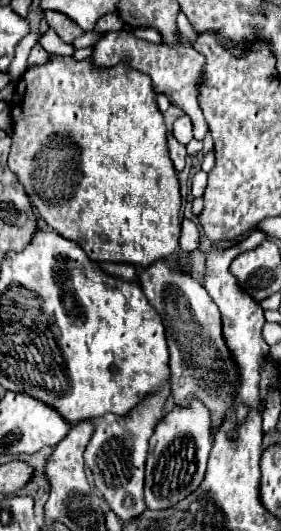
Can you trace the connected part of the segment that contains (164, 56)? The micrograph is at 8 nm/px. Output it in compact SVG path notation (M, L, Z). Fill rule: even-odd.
M110 31L106 33L92 51L92 65L100 69L110 69L118 63L128 63L132 69L146 73L152 79L154 93L166 93L172 105L180 107L190 119L192 119L194 139L202 141L208 133L208 123L202 115L202 109L198 105L200 97L200 83L204 77L204 55L200 55L192 47L170 47L170 45L154 45L148 41L142 41L130 33L124 31Z

